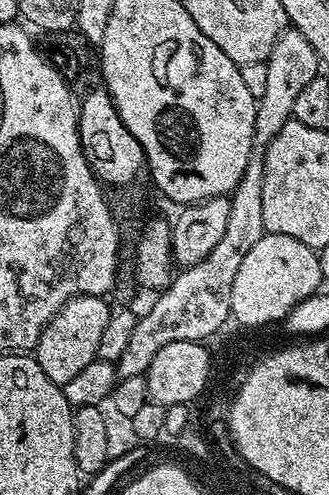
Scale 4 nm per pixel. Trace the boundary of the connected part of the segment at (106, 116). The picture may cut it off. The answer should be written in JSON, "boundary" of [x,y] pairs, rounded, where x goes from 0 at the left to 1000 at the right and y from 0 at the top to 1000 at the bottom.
{"boundary":[[[310,176],[280,180],[246,198],[237,226],[243,293],[295,364],[322,374],[334,370],[331,376],[350,378],[422,356],[444,329],[438,307],[419,281],[410,281],[371,248],[328,184]]]}

